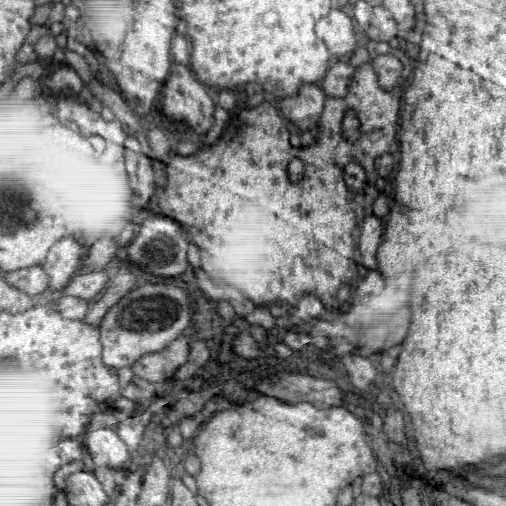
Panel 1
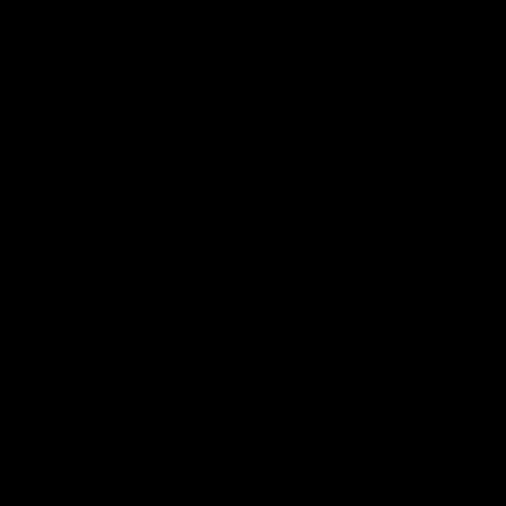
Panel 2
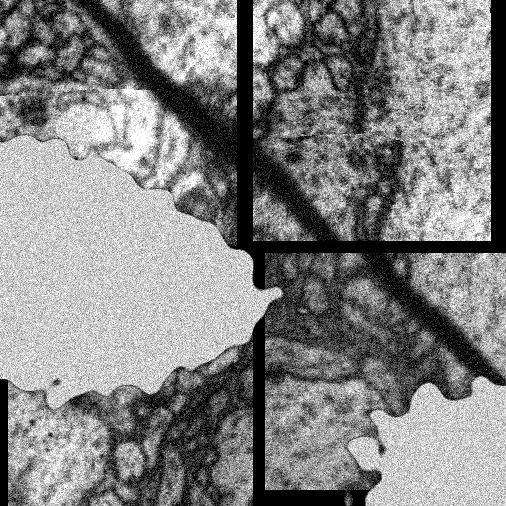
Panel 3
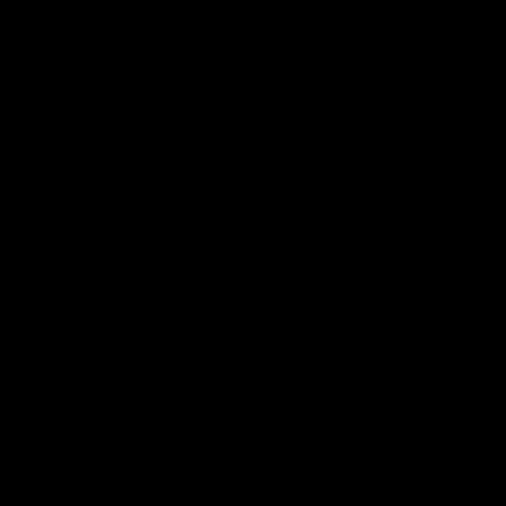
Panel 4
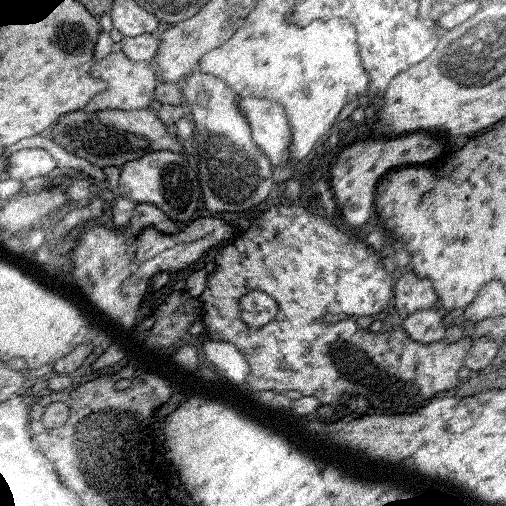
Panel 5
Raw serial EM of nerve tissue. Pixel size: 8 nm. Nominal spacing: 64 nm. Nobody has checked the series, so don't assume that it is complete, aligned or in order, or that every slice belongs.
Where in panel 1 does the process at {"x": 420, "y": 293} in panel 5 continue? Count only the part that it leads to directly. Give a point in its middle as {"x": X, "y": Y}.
{"x": 305, "y": 109}

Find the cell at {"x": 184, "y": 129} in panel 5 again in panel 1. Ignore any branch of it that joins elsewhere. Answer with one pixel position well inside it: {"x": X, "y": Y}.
{"x": 88, "y": 286}

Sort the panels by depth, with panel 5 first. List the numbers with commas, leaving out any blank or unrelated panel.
5, 3, 1

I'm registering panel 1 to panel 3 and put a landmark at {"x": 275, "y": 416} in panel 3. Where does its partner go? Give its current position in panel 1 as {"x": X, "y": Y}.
{"x": 254, "y": 452}

